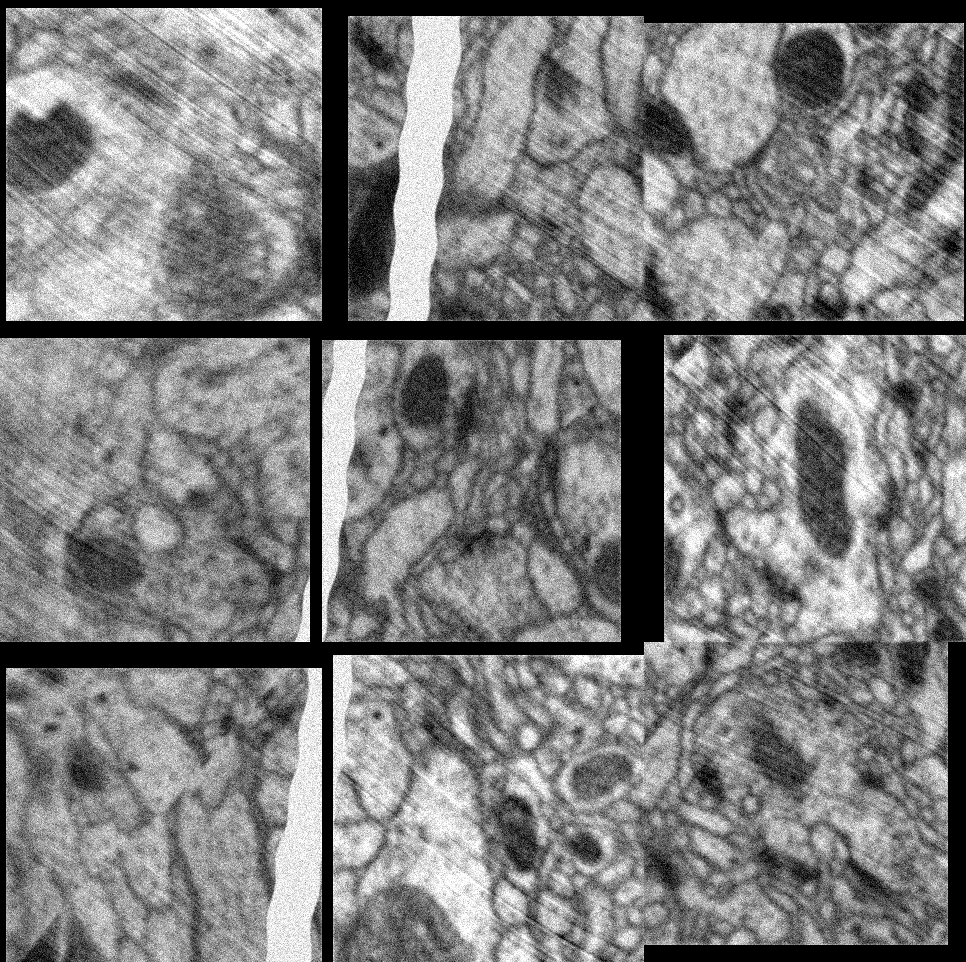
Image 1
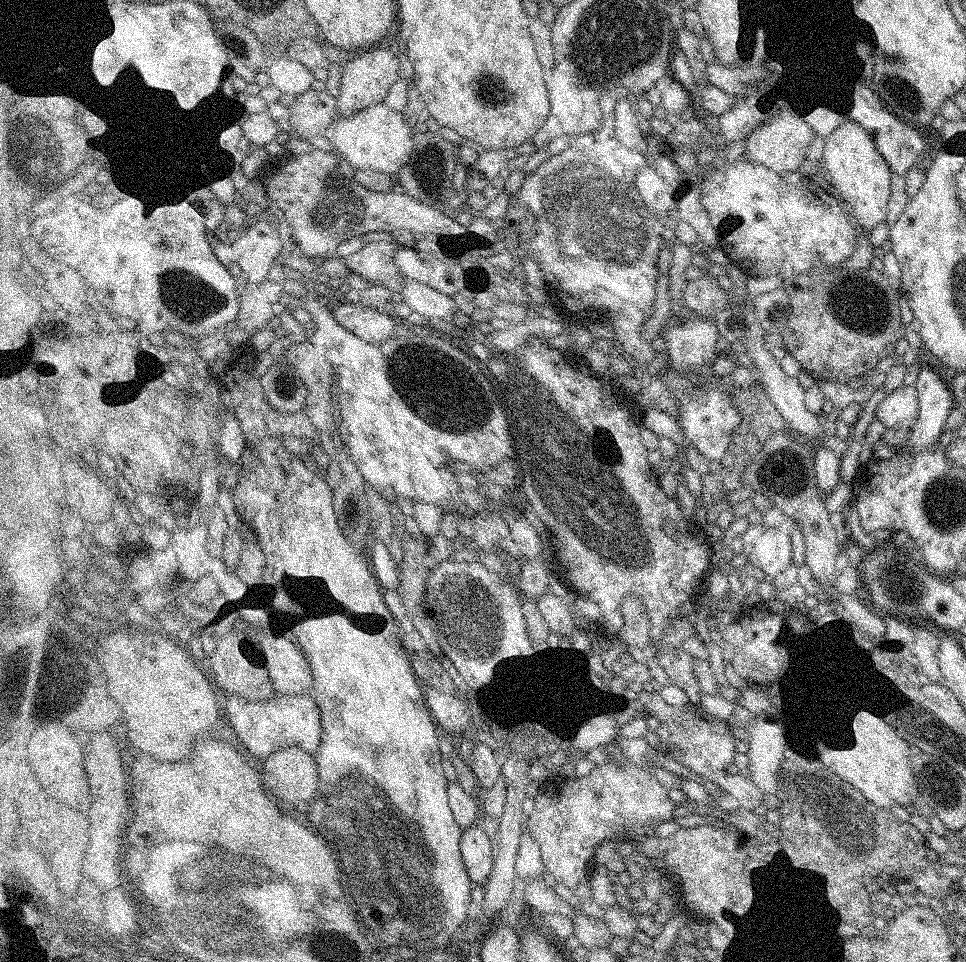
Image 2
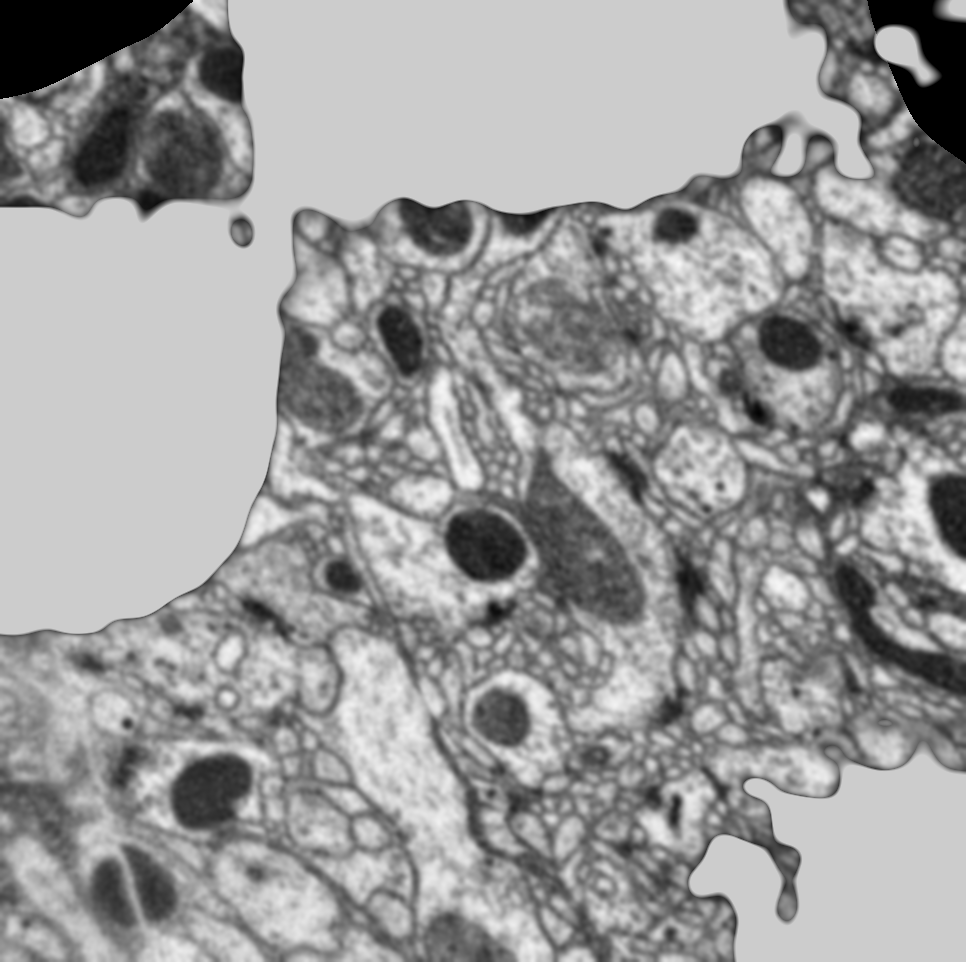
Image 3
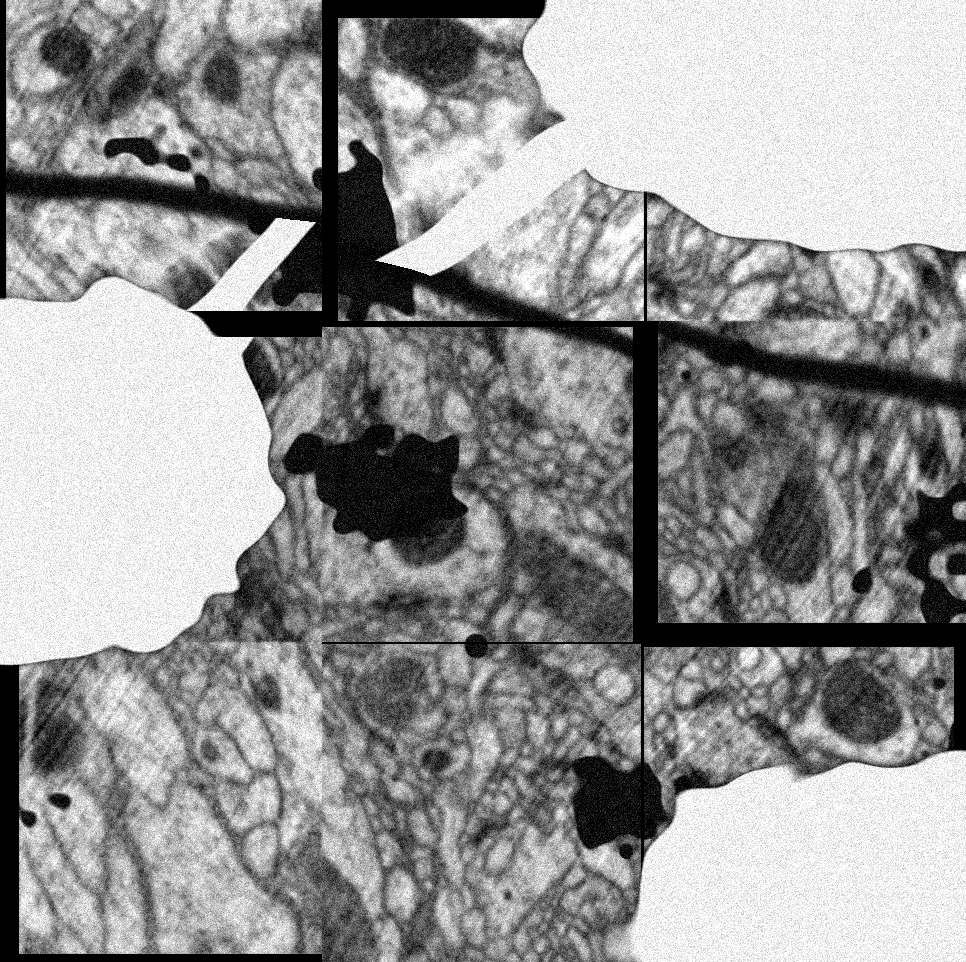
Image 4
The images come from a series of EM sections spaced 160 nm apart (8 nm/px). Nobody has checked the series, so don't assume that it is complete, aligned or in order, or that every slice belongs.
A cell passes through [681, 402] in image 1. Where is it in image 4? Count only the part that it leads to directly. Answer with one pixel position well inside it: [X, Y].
[440, 306]

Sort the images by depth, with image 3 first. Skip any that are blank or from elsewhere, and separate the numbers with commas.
3, 2, 4, 1

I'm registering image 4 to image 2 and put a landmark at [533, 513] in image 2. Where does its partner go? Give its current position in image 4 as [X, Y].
[495, 618]

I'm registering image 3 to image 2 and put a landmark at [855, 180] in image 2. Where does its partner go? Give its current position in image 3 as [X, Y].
[774, 216]

